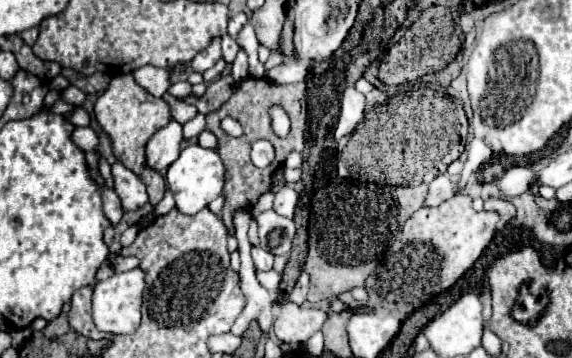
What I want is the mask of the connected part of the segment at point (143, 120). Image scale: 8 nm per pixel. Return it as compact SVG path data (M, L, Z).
M120 74L110 80L106 92L96 100L96 120L112 138L112 150L116 158L138 174L138 166L144 164L144 146L150 136L170 122L170 106L162 98L154 98L142 86L136 84L132 74Z

